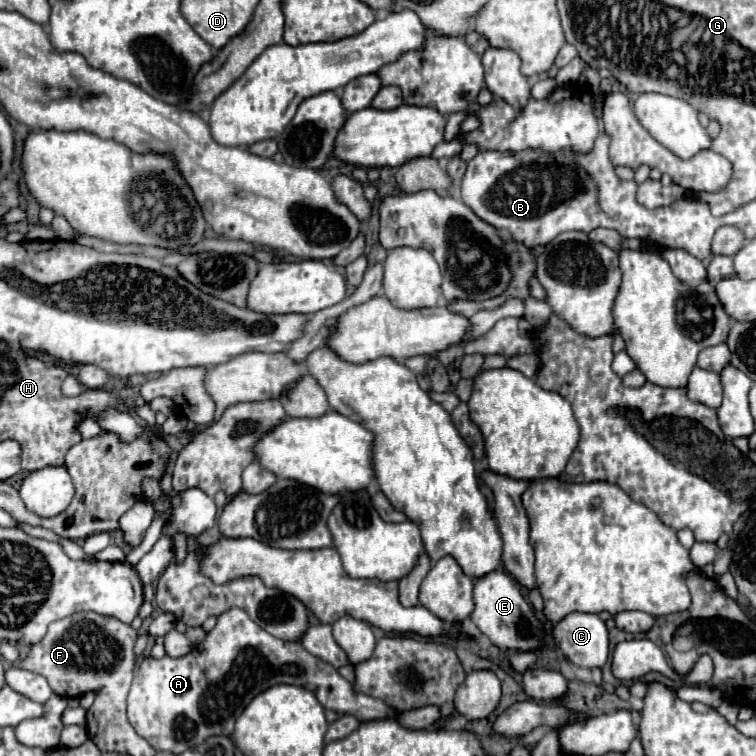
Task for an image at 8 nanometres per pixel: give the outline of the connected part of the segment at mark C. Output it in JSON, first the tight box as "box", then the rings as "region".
{"box":[554,612,608,668],"region":[[[572,612],[554,626],[554,640],[566,658],[584,668],[602,668],[608,660],[608,630],[596,614]]]}

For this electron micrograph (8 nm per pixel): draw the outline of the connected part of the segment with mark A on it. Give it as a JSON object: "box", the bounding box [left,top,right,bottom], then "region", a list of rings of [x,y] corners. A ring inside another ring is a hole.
{"box":[128,608,396,754],"region":[[[232,608],[218,616],[214,630],[210,630],[204,642],[194,646],[188,656],[184,658],[164,656],[160,660],[148,656],[136,666],[132,688],[128,692],[128,722],[132,724],[138,736],[148,740],[152,748],[180,754],[188,748],[198,746],[208,736],[230,736],[240,712],[250,704],[252,698],[268,690],[272,684],[296,684],[296,686],[308,688],[310,692],[314,692],[314,696],[326,710],[334,710],[340,714],[352,714],[358,720],[376,720],[376,718],[396,716],[396,712],[388,712],[388,708],[384,708],[382,700],[354,692],[352,684],[344,680],[336,668],[312,656],[310,652],[306,652],[300,642],[288,642],[288,640],[274,638],[272,634],[264,632],[264,628],[254,624],[244,610]]]}

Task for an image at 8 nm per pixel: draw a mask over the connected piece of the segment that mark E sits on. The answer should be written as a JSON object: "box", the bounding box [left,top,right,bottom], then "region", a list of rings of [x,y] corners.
{"box":[472,570,544,652],"region":[[[496,570],[488,576],[482,576],[474,584],[474,612],[472,622],[480,628],[482,634],[490,638],[494,646],[500,650],[514,650],[514,652],[540,652],[544,648],[544,624],[536,618],[534,608],[528,604],[522,590],[514,584],[514,580],[504,572]]]}

